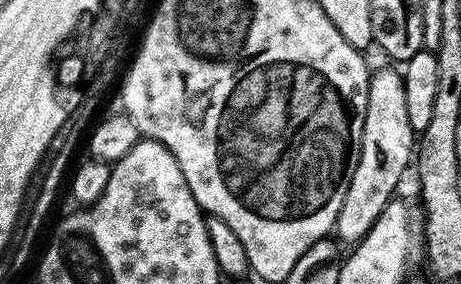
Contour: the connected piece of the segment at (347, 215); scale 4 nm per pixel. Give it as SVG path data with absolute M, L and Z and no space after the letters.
M385 67L382 71L374 70L369 77L369 100L367 101L367 117L363 121L363 141L361 142L361 160L359 165L355 165L355 173L351 177L351 185L347 189L347 197L343 197L343 209L339 209L339 217L335 228L335 235L342 244L356 245L361 242L361 239L375 225L377 218L383 213L383 209L387 206L390 199L398 194L397 186L401 183L401 178L405 175L405 170L410 170L411 160L415 155L415 132L411 129L411 121L407 121L407 97L403 93L403 81L401 80L402 72L400 70L392 71L391 68Z

